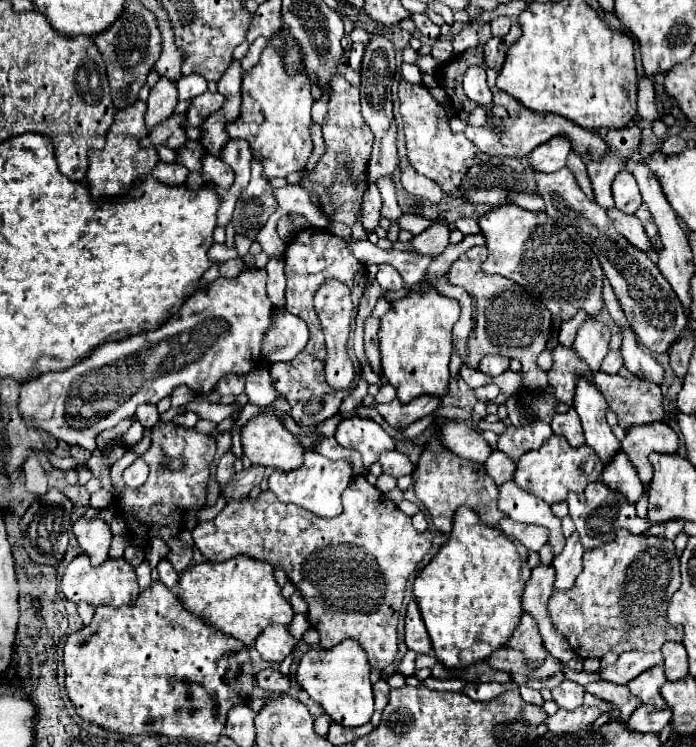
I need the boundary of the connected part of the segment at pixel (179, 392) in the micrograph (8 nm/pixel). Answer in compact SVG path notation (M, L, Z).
M178 387L178 389L170 395L170 399L172 399L172 407L186 405L186 403L190 403L194 397L196 397L196 393L190 391L190 387Z

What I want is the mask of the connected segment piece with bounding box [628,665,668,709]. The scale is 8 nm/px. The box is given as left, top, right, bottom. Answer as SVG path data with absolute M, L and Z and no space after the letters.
M650 667L646 669L642 675L638 675L636 679L632 679L628 683L628 689L642 699L642 703L652 703L656 709L666 709L666 701L660 695L660 687L666 683L666 675L664 675L664 667Z

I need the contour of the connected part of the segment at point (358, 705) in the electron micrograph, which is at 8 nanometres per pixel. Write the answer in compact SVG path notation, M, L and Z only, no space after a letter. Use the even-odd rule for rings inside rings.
M346 639L332 649L310 649L302 655L298 671L296 671L298 685L322 705L324 713L344 725L344 727L360 727L370 721L374 713L374 695L370 683L370 663L366 659L366 651L358 641Z

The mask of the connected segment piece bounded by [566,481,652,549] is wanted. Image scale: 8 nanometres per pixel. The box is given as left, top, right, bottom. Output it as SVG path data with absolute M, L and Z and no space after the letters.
M594 481L584 489L584 501L578 501L578 497L574 497L574 499L576 501L570 501L570 499L566 499L566 501L568 501L568 507L570 507L570 517L576 525L576 531L580 533L582 545L586 549L592 549L592 547L598 547L602 543L612 541L618 529L628 529L632 533L644 533L652 525L650 519L642 519L642 517L636 515L636 509L626 499L626 495L606 487L600 481Z

